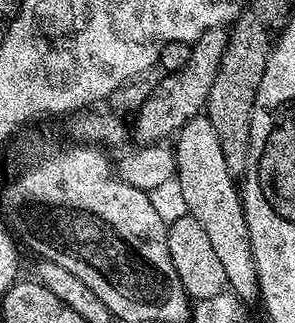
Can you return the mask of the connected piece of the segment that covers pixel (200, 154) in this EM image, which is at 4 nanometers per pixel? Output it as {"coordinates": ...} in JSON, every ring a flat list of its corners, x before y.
{"coordinates":[[206,114,190,118,190,122,186,122,180,128,174,137,174,151,176,153,176,175,174,179,182,186,188,215,194,218,194,222,199,222,202,225,202,230,206,230,214,255,220,260,222,267,226,269,228,288,245,302,259,301,260,283,256,269,256,255,250,244,250,230,248,229,250,216,249,213,244,213,244,204,240,201,239,190,236,189,237,181,226,166,226,157,222,155,222,145,218,143,218,134,214,130,214,126,210,126,210,118]]}

